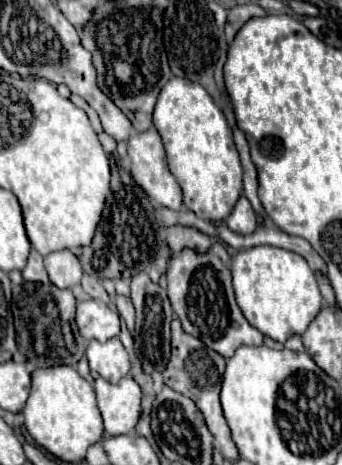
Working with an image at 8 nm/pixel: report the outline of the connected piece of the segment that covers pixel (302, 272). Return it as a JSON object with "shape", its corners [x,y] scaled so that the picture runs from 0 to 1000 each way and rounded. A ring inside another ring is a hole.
{"shape":[[[740,529],[681,551],[675,585],[705,671],[734,701],[810,735],[833,735],[863,718],[880,723],[944,662],[921,589],[898,559],[863,542],[804,529]]]}

